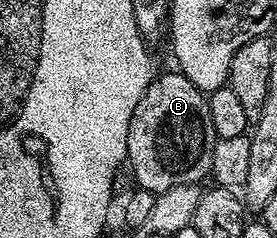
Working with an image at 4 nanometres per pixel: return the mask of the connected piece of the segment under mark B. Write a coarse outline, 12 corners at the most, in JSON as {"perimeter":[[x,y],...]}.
{"perimeter":[[155,75],[128,126],[134,184],[201,185],[216,141],[207,93]]}

